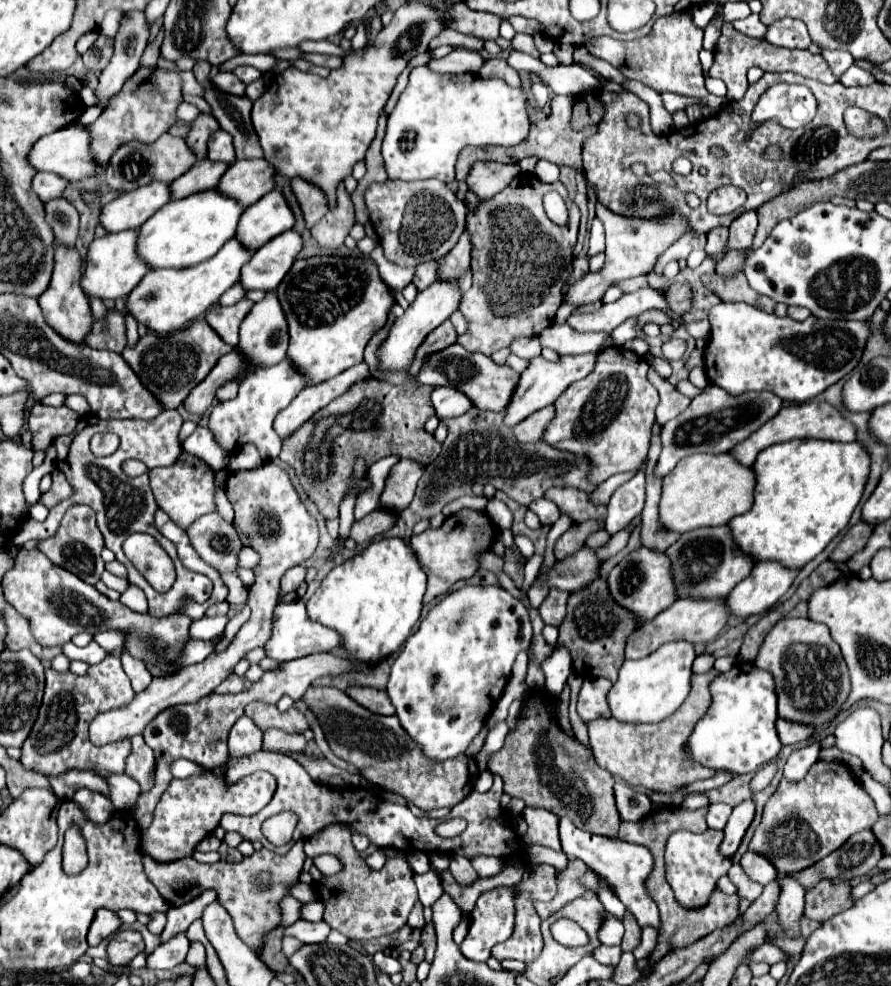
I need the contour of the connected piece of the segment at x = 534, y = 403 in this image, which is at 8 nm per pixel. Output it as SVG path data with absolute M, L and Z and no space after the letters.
M588 353L588 355L566 355L562 357L558 363L546 361L542 355L534 357L528 361L528 367L520 373L520 381L516 383L516 389L510 397L510 403L504 409L504 425L514 427L520 421L524 421L528 415L532 415L534 411L552 405L556 401L556 397L574 381L586 377L596 361L596 353Z

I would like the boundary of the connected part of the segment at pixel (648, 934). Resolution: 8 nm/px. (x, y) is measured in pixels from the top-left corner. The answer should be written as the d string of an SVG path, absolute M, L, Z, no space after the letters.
M644 927L644 929L642 929L642 941L640 941L640 945L634 949L634 957L636 957L636 959L648 957L648 955L652 953L652 949L656 949L656 941L658 941L656 929Z

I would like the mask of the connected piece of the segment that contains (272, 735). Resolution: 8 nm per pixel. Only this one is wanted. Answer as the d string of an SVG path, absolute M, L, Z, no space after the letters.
M276 727L264 731L264 741L262 741L264 751L286 753L286 751L304 751L304 747L306 747L306 739L302 735L286 733Z

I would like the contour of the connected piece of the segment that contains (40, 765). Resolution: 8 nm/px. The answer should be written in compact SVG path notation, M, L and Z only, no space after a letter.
M108 655L102 663L92 665L86 675L74 675L70 671L56 673L54 669L46 669L44 699L32 733L22 745L20 763L26 771L34 771L44 777L58 777L70 769L90 769L100 777L124 773L124 765L132 747L130 739L120 739L110 745L96 747L88 739L88 725L96 715L128 705L134 695L136 693L132 691L130 679L116 655Z

